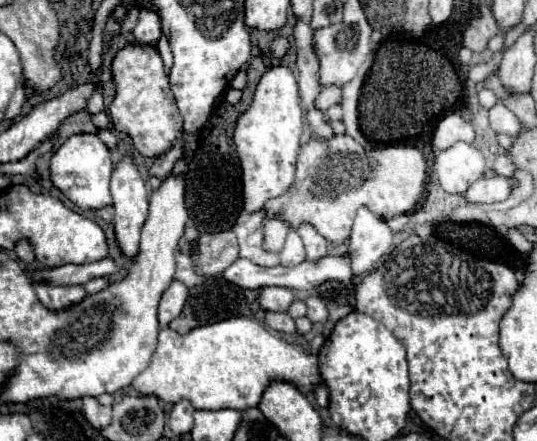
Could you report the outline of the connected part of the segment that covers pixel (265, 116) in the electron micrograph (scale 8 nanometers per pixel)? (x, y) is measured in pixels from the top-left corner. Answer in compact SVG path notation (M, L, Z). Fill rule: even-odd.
M283 65L271 67L259 79L253 105L237 119L237 127L233 135L237 155L241 161L241 169L243 169L243 177L241 177L243 179L243 211L247 213L259 211L265 205L265 201L269 201L271 197L279 197L289 189L295 177L295 161L299 153L301 133L303 133L303 109L299 105L297 79L289 67L283 67Z

